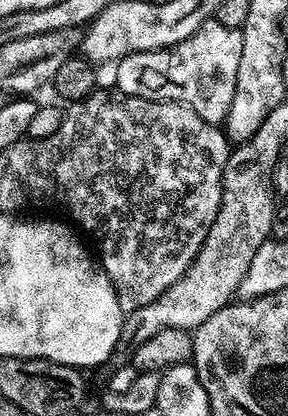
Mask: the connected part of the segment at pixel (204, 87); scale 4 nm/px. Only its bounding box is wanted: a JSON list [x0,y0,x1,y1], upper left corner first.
[114,18,243,126]

